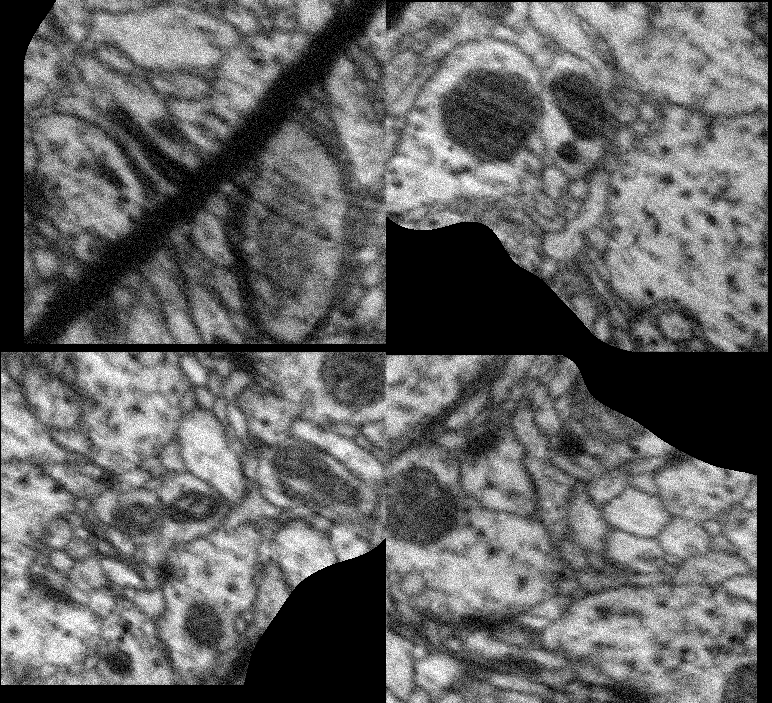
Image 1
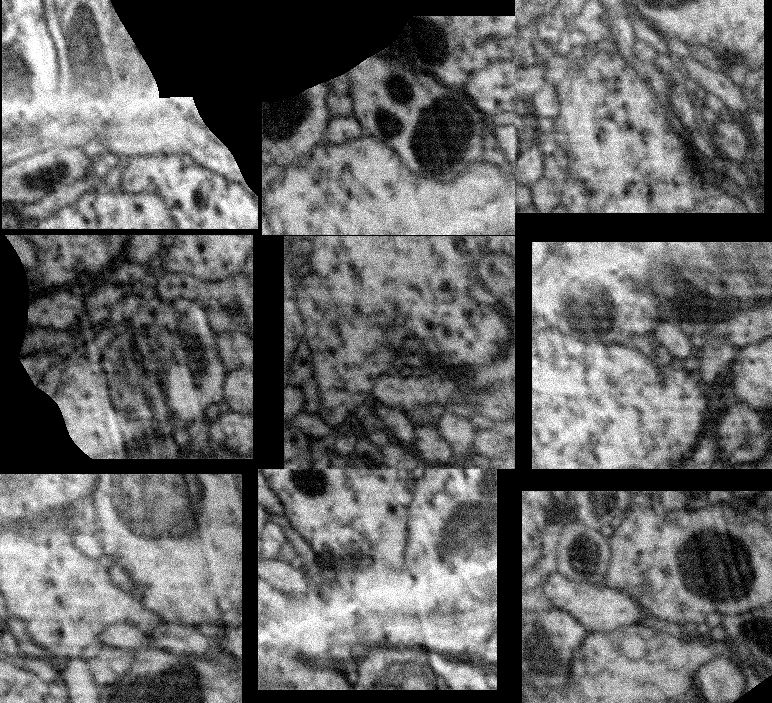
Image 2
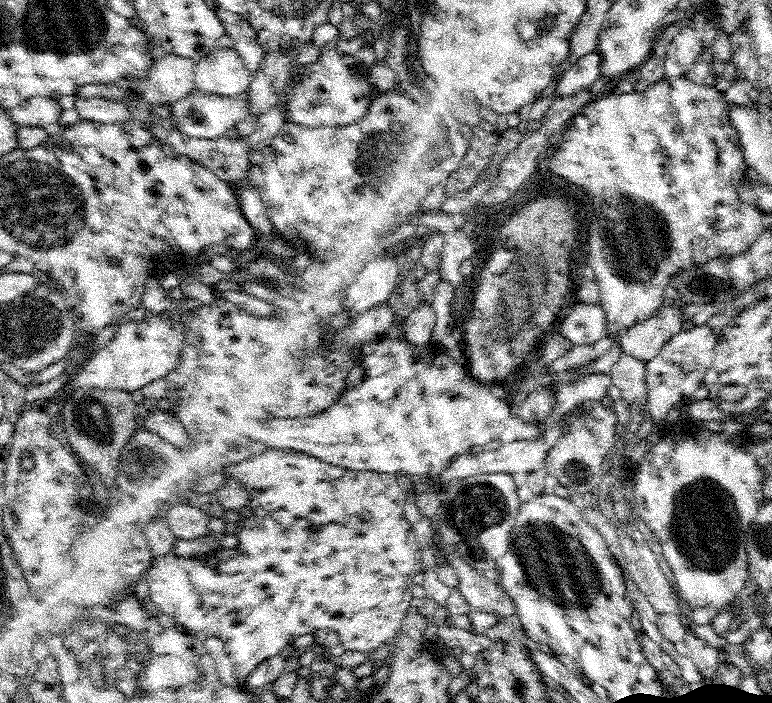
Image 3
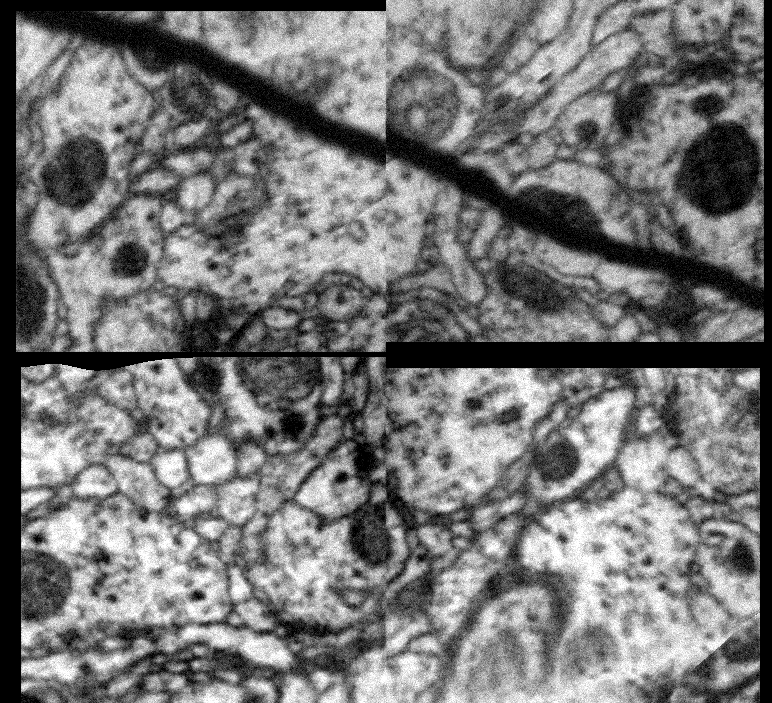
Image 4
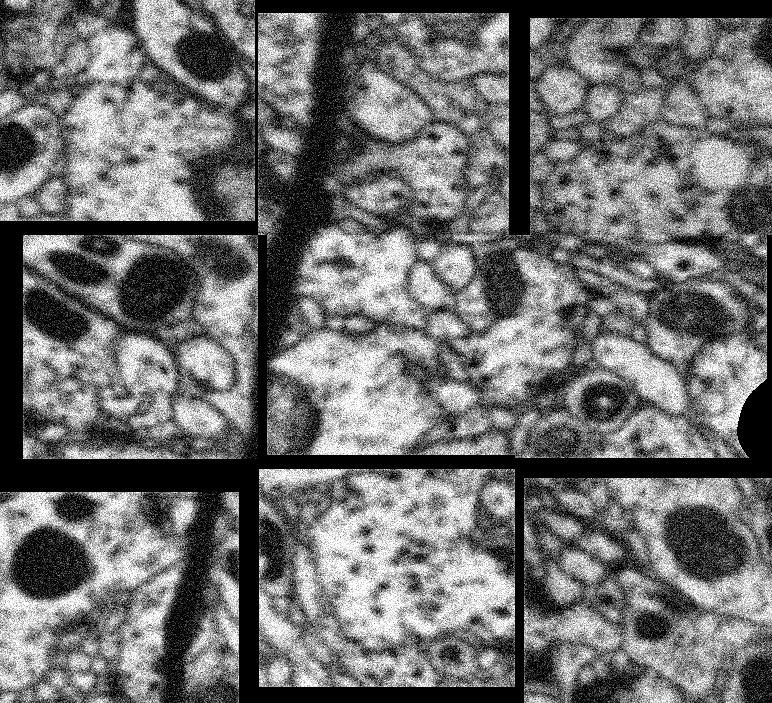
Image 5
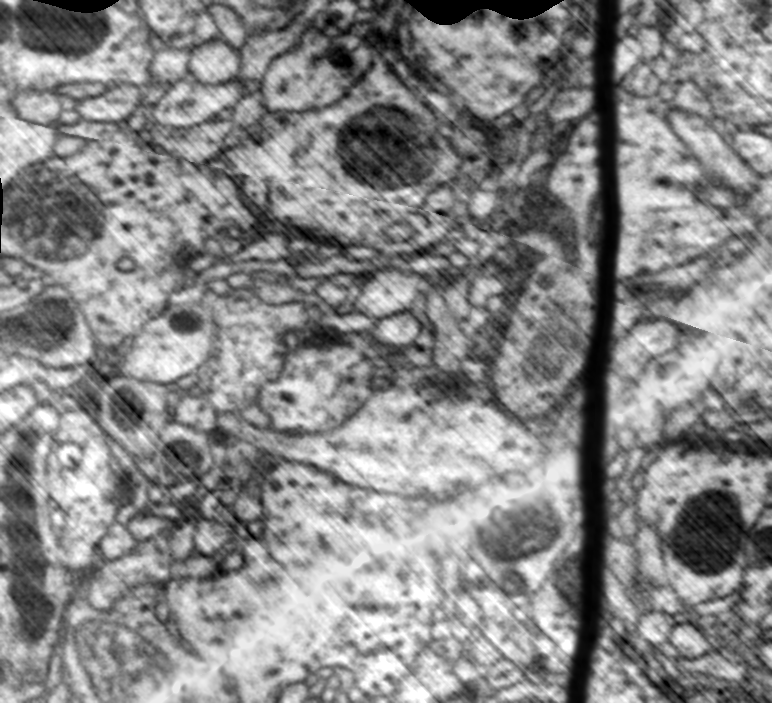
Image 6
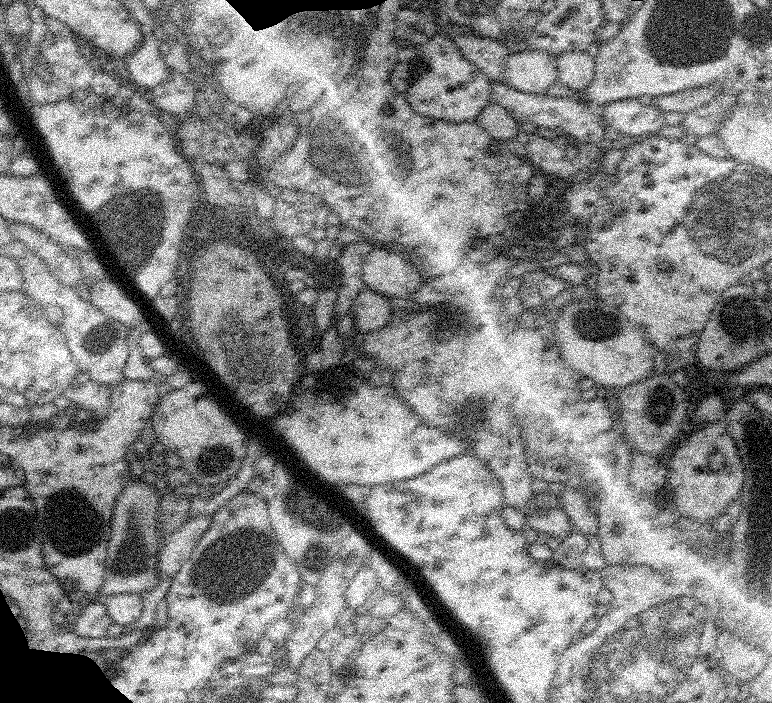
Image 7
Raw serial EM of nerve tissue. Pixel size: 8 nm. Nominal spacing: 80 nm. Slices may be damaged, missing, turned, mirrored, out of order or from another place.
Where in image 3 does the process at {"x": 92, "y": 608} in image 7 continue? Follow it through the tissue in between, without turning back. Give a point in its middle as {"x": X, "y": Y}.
{"x": 706, "y": 659}

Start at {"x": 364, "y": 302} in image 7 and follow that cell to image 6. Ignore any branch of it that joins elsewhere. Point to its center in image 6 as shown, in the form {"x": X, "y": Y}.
{"x": 400, "y": 329}

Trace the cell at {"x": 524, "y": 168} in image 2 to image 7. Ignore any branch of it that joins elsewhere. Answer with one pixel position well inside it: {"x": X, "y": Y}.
{"x": 575, "y": 70}

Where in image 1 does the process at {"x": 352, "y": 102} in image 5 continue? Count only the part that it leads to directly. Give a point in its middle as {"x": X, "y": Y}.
{"x": 492, "y": 465}

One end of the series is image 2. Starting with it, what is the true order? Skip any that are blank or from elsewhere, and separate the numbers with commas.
2, 5, 4, 1, 3, 6, 7

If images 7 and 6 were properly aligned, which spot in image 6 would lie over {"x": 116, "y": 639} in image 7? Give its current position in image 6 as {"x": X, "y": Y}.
{"x": 659, "y": 657}

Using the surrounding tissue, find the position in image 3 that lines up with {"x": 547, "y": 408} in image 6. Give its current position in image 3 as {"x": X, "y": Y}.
{"x": 506, "y": 377}

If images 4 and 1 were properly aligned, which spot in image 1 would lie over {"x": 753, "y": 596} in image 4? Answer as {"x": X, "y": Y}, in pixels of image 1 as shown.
{"x": 130, "y": 44}

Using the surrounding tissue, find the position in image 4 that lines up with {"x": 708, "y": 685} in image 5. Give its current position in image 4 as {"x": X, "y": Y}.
{"x": 79, "y": 318}

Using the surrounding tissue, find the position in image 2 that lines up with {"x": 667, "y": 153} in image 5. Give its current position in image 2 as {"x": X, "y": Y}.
{"x": 596, "y": 190}

